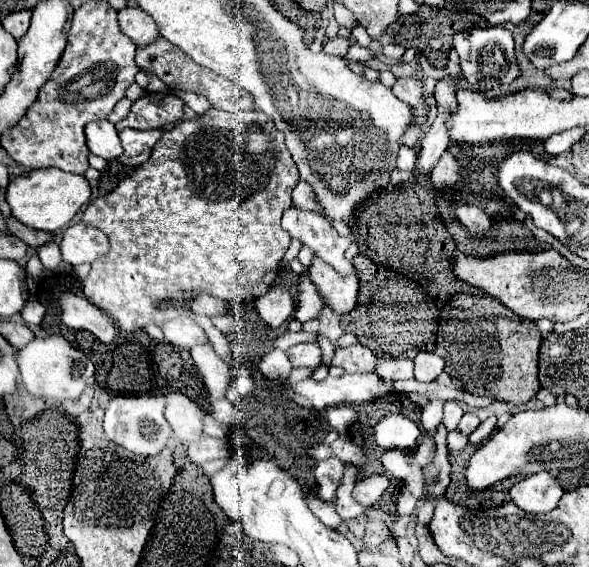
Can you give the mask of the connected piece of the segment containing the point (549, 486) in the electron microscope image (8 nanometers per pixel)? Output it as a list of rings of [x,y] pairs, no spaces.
[[[548,471],[528,475],[510,487],[510,497],[514,505],[528,513],[552,511],[562,495],[564,495],[562,485]]]

